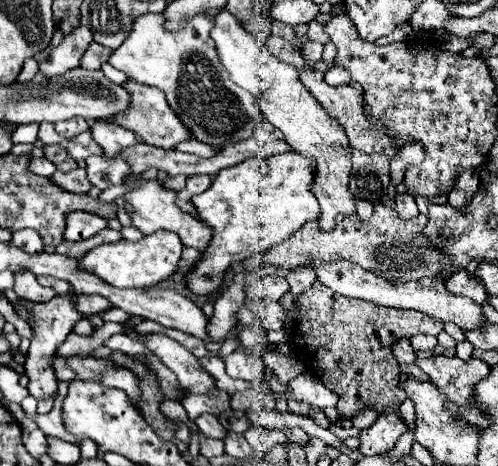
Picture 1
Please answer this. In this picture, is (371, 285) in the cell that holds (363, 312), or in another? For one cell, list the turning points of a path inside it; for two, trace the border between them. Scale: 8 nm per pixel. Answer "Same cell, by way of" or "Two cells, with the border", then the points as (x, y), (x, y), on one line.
Two cells, with the border (317, 280), (342, 297), (356, 298), (357, 300), (364, 300), (389, 308), (419, 311), (444, 322)

